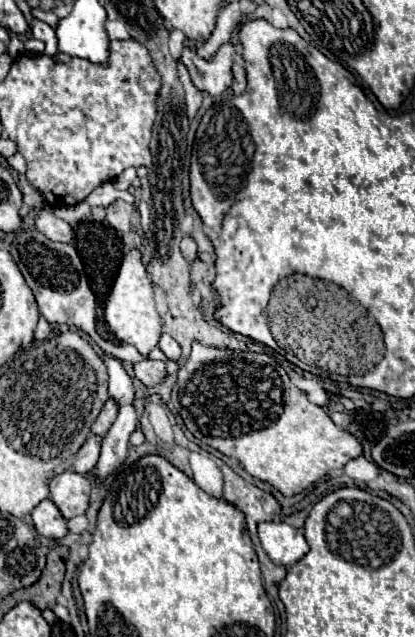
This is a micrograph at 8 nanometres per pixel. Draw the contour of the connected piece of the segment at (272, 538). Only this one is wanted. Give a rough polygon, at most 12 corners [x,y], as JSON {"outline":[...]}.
{"outline":[[285,522],[259,524],[267,556],[285,568],[309,544],[303,530]]}

